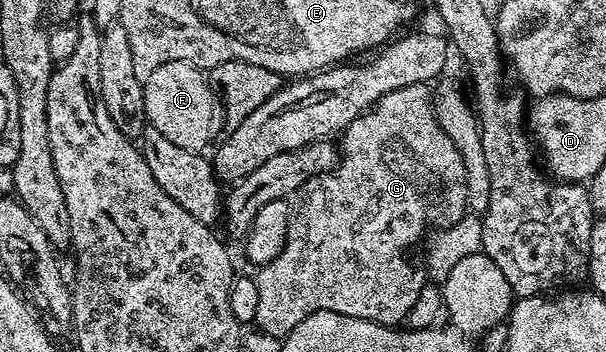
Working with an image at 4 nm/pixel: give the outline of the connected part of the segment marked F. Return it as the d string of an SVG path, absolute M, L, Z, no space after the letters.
M165 62L143 85L143 111L146 123L161 130L173 146L181 146L186 152L204 151L203 147L211 140L211 131L217 128L217 97L207 77L200 69L185 62Z

